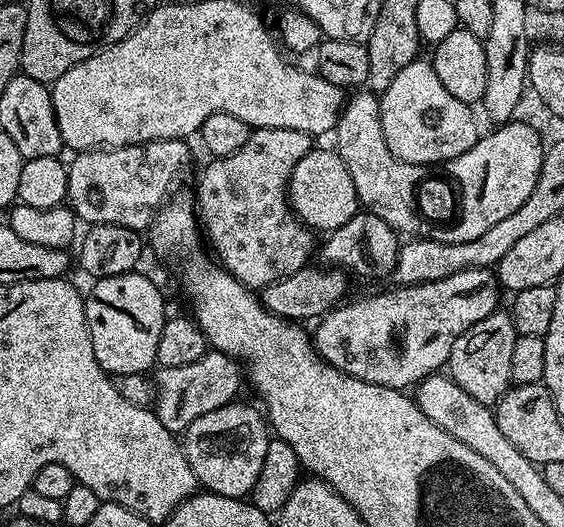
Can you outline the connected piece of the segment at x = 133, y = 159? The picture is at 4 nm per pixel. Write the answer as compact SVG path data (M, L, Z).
M153 139L149 143L139 145L127 145L126 147L110 147L108 149L94 149L83 151L72 156L73 160L68 160L69 169L69 193L67 196L68 206L82 224L92 225L96 223L106 223L107 225L125 226L129 230L141 233L152 224L153 216L157 214L159 208L174 194L177 182L189 171L189 146L184 139Z

